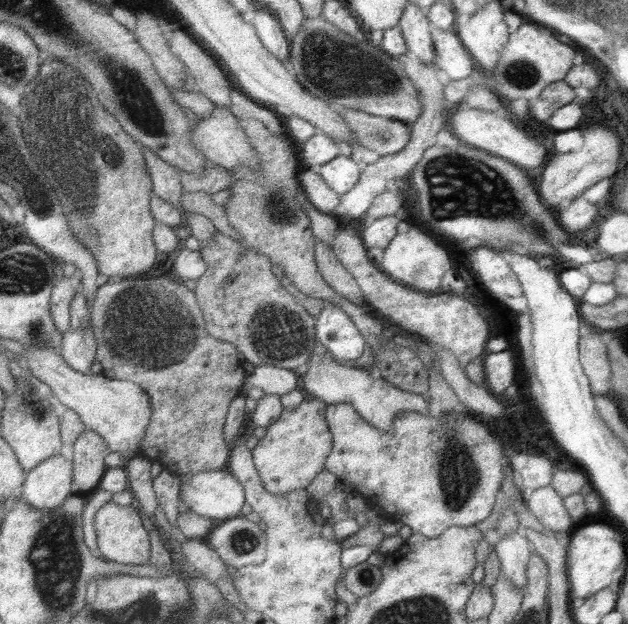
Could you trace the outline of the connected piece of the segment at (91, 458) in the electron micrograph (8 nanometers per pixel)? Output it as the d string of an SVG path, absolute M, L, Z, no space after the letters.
M84 430L72 444L72 452L70 452L70 462L74 464L72 484L76 484L78 490L98 488L100 478L106 472L104 456L108 456L110 452L112 450L102 440L102 436Z

